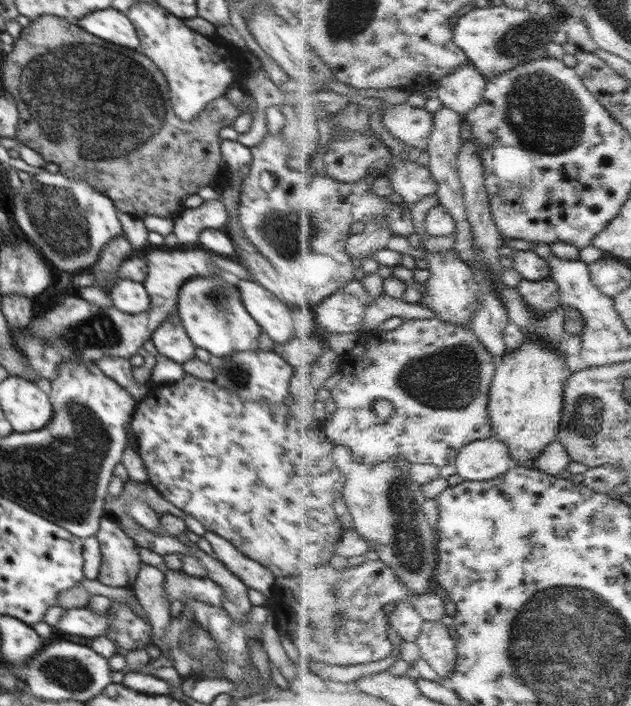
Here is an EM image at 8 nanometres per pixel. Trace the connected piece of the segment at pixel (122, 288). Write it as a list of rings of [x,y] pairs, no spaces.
[[[119,280],[111,287],[111,300],[114,308],[131,315],[137,315],[150,307],[147,290],[142,283],[132,280]]]

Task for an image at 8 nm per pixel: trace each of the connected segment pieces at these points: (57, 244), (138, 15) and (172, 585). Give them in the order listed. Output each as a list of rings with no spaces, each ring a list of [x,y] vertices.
[[[47,167],[32,175],[20,190],[15,190],[11,215],[52,267],[68,273],[80,272],[82,268],[95,264],[104,245],[126,231],[118,210],[105,195],[94,190],[86,180],[68,178]]]
[[[140,1],[130,7],[125,15],[136,29],[141,54],[154,62],[165,76],[170,88],[168,101],[180,120],[190,122],[198,118],[213,100],[225,96],[230,83],[236,81],[228,70],[234,54],[224,54],[224,58],[220,58],[220,54],[214,52],[214,46],[206,46],[212,42],[208,42],[204,35],[187,27],[183,19],[168,13],[157,3]]]
[[[166,569],[164,573],[164,594],[170,604],[176,600],[185,603],[188,598],[194,598],[209,605],[222,606],[224,590],[207,576],[195,577],[172,569]]]

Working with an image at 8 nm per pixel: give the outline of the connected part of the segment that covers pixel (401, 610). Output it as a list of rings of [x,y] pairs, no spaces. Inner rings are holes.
[[[396,602],[395,610],[390,614],[394,629],[408,642],[416,642],[424,630],[426,619],[412,602]]]

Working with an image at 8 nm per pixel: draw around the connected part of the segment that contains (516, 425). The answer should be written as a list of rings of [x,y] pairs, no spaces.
[[[527,335],[526,340],[518,351],[508,350],[504,358],[497,360],[489,409],[494,437],[510,446],[516,462],[536,461],[558,440],[567,404],[566,384],[574,374],[568,356],[552,343],[548,345],[538,335]]]

